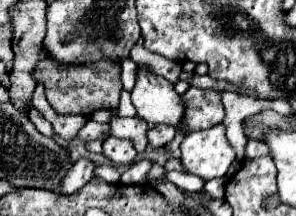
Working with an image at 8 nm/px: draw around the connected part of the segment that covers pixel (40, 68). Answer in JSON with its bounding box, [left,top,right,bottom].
[32,50,120,114]

